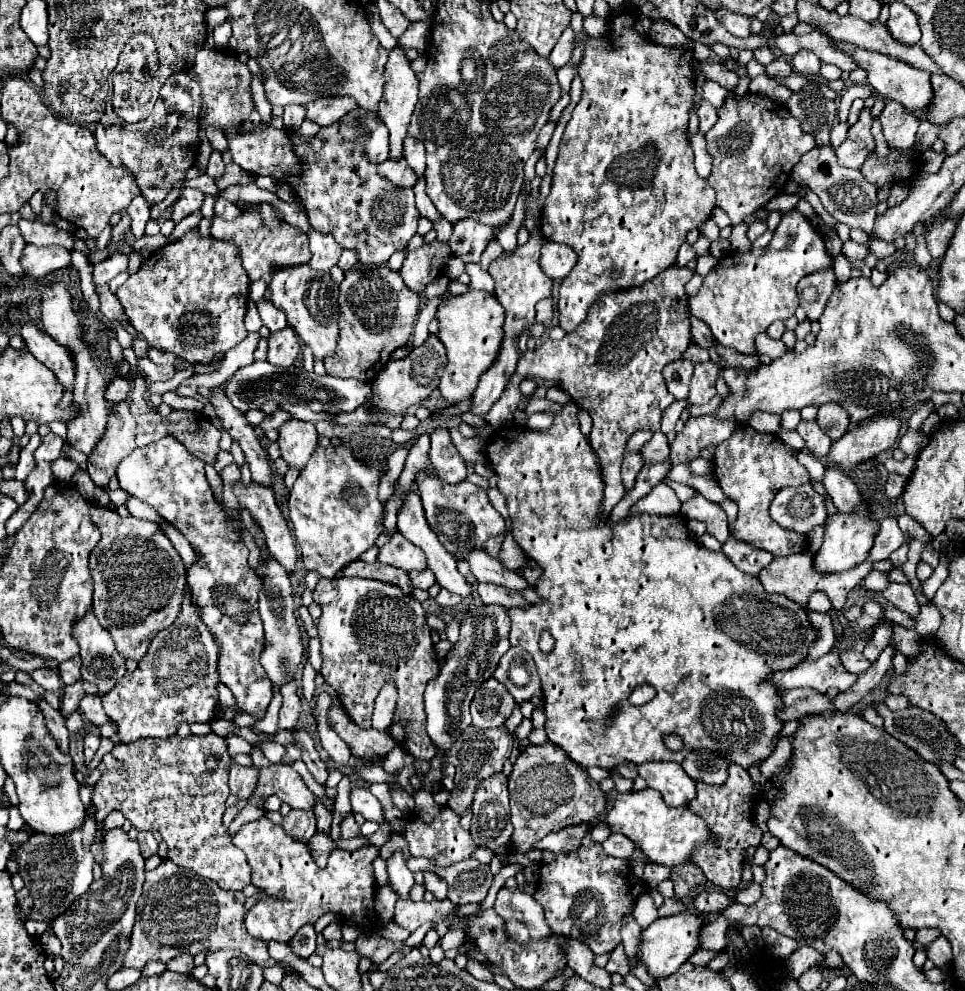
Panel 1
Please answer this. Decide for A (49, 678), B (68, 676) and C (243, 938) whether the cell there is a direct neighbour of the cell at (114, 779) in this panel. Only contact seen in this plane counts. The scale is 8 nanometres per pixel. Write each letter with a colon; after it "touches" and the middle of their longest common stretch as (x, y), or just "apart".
A: apart
B: apart
C: touches (203, 876)

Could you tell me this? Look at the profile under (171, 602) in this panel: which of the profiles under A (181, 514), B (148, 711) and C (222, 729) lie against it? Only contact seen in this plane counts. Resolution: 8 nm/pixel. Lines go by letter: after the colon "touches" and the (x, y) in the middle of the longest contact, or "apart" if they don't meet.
A: touches (186, 580)
B: touches (164, 628)
C: apart

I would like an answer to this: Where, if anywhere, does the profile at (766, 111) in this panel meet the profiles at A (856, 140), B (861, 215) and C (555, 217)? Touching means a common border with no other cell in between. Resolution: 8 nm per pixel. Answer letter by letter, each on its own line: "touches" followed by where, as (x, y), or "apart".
A: apart
B: touches (799, 160)
C: touches (713, 190)

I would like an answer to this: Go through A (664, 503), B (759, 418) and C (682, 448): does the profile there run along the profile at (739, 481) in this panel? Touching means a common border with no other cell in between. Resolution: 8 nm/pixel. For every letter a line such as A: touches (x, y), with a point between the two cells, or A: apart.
A: apart
B: touches (760, 431)
C: touches (729, 437)

